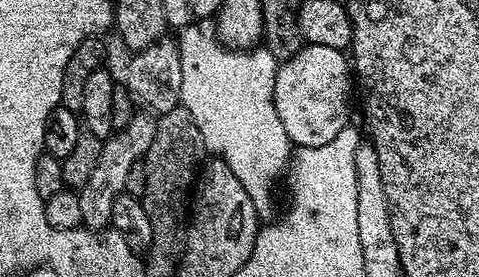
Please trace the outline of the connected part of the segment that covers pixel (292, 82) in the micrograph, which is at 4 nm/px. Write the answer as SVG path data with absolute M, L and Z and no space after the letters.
M304 45L295 56L280 63L275 82L275 106L279 120L283 122L284 131L290 143L296 147L319 147L335 140L335 136L350 123L349 92L353 74L351 64L344 51L323 45Z

